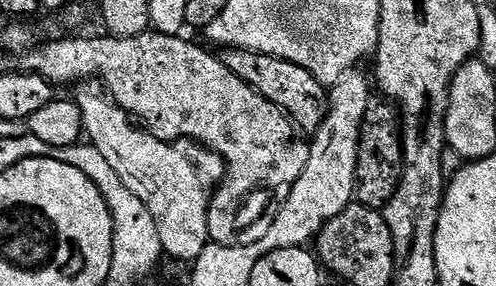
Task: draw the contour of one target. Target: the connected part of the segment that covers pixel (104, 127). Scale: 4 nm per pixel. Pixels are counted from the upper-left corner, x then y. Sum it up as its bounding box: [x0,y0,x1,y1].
[80,94,212,264]

